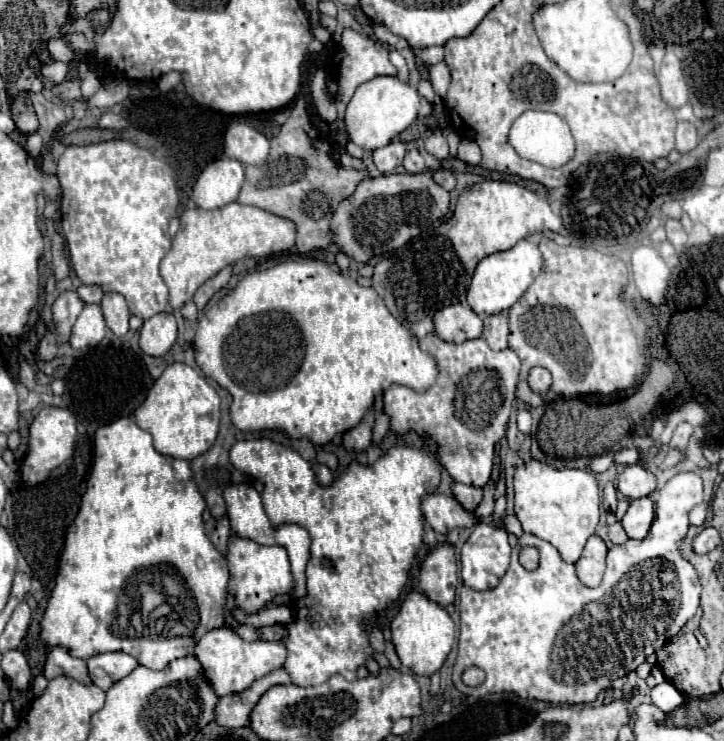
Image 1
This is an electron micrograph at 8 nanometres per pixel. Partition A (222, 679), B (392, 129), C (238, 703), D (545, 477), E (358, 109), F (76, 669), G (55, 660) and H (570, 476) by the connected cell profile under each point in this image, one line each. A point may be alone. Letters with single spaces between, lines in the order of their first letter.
A
B E
C
D H
F G

